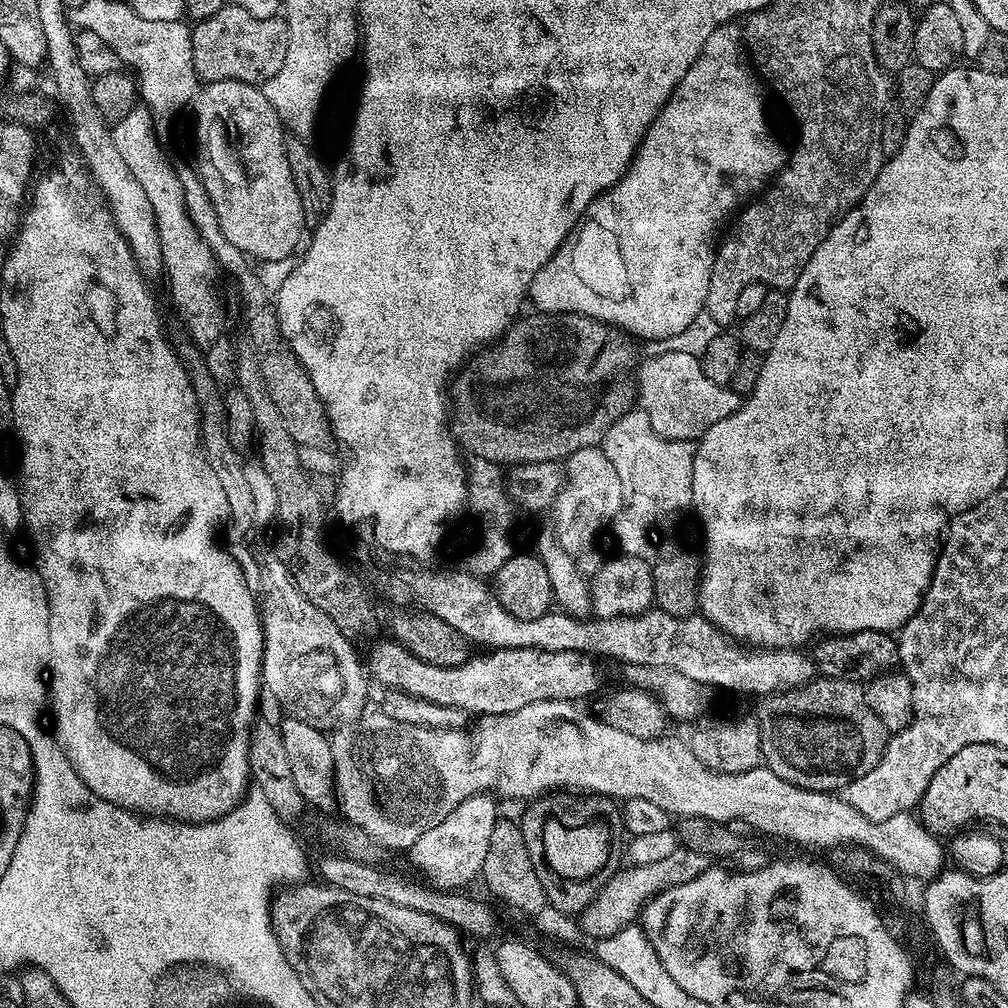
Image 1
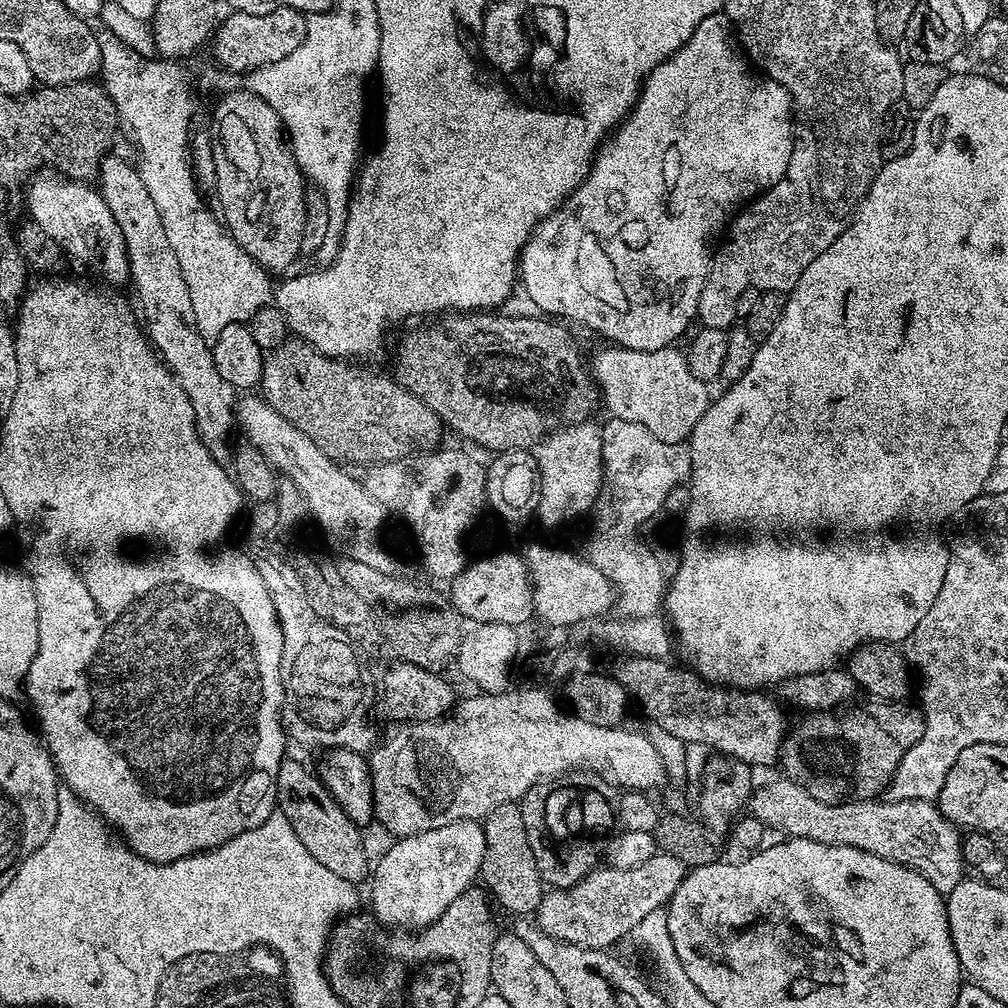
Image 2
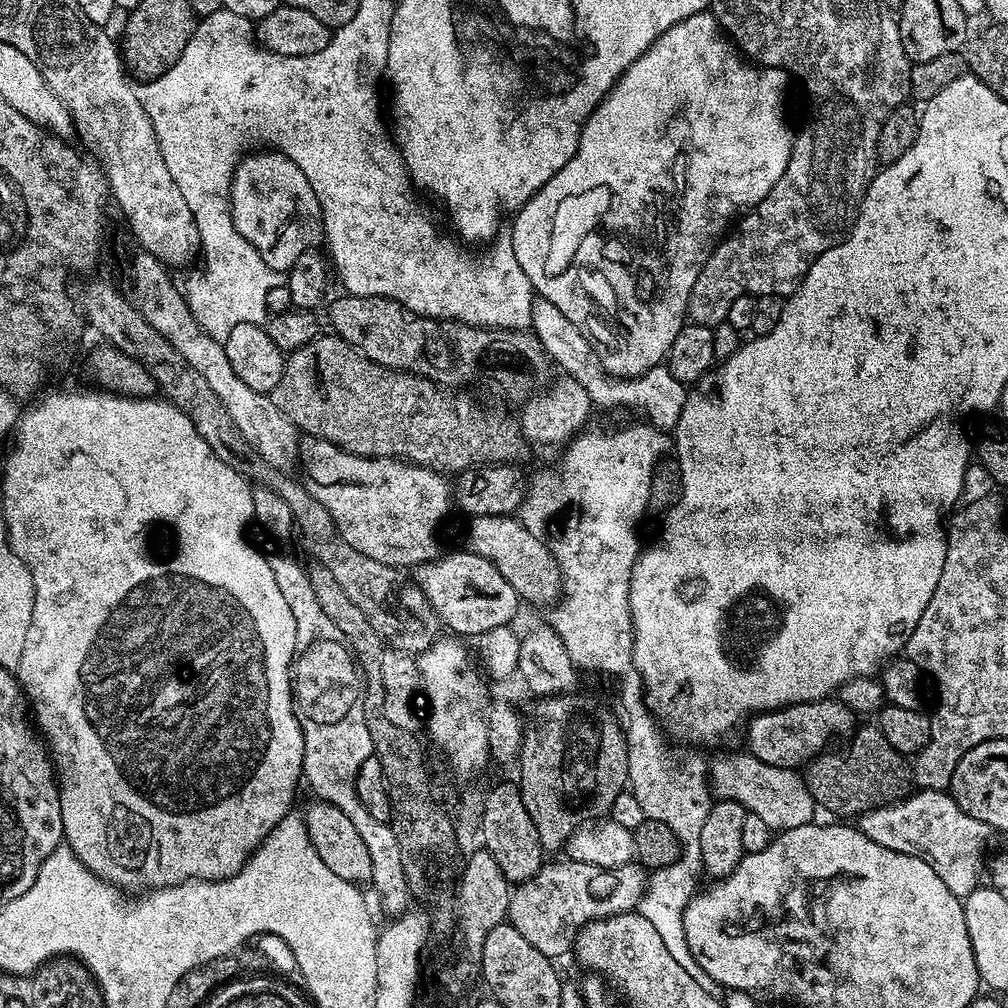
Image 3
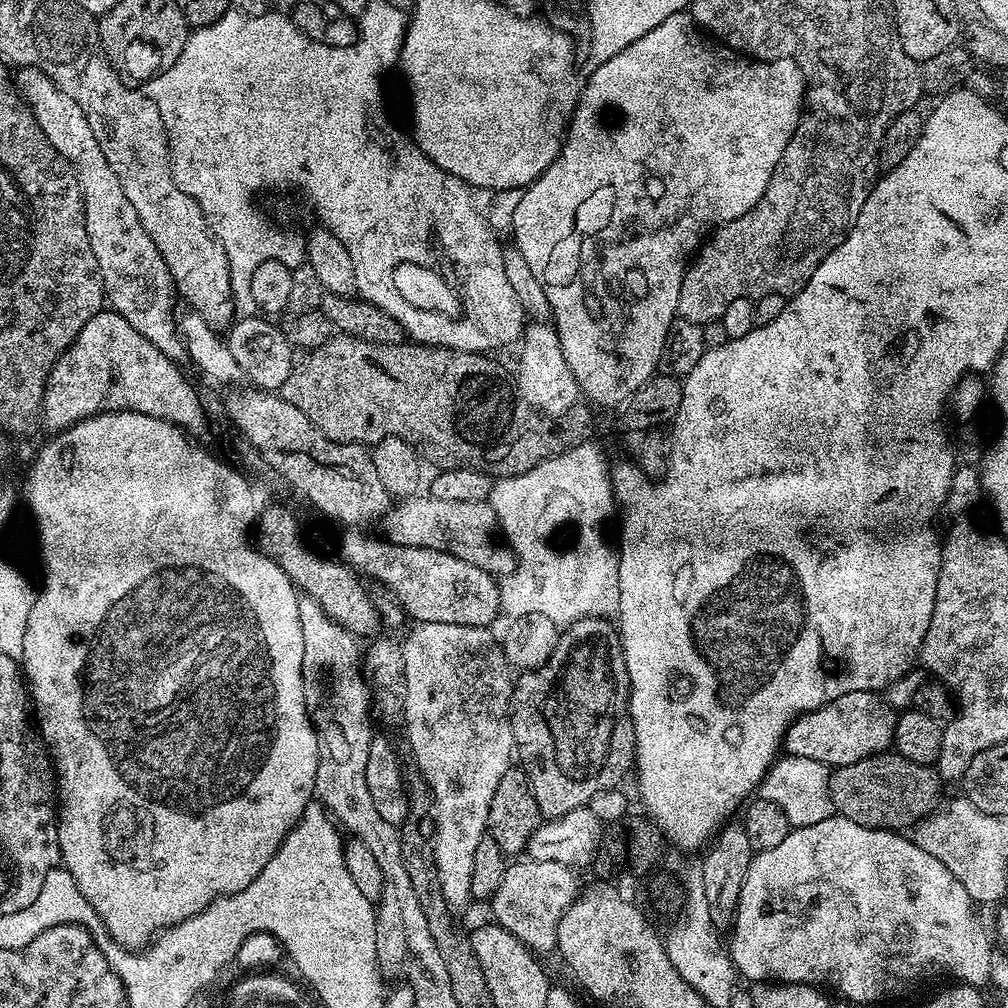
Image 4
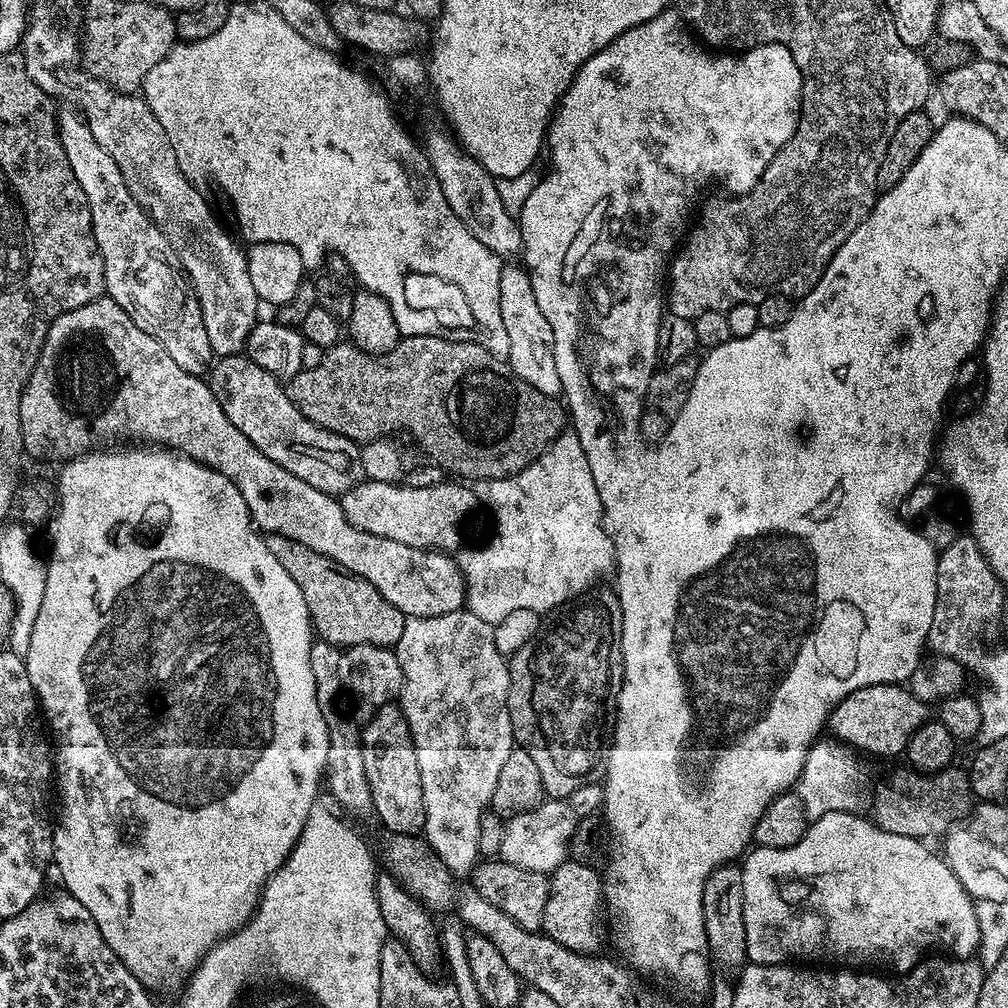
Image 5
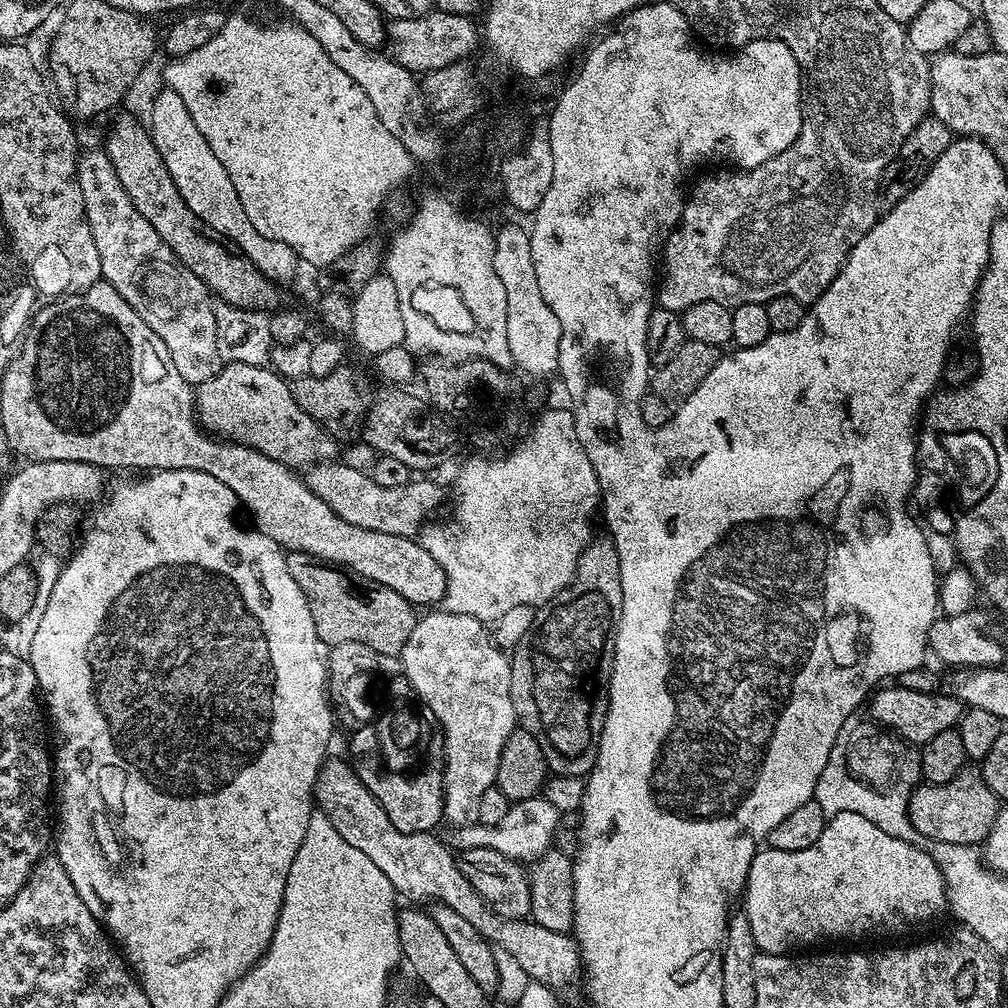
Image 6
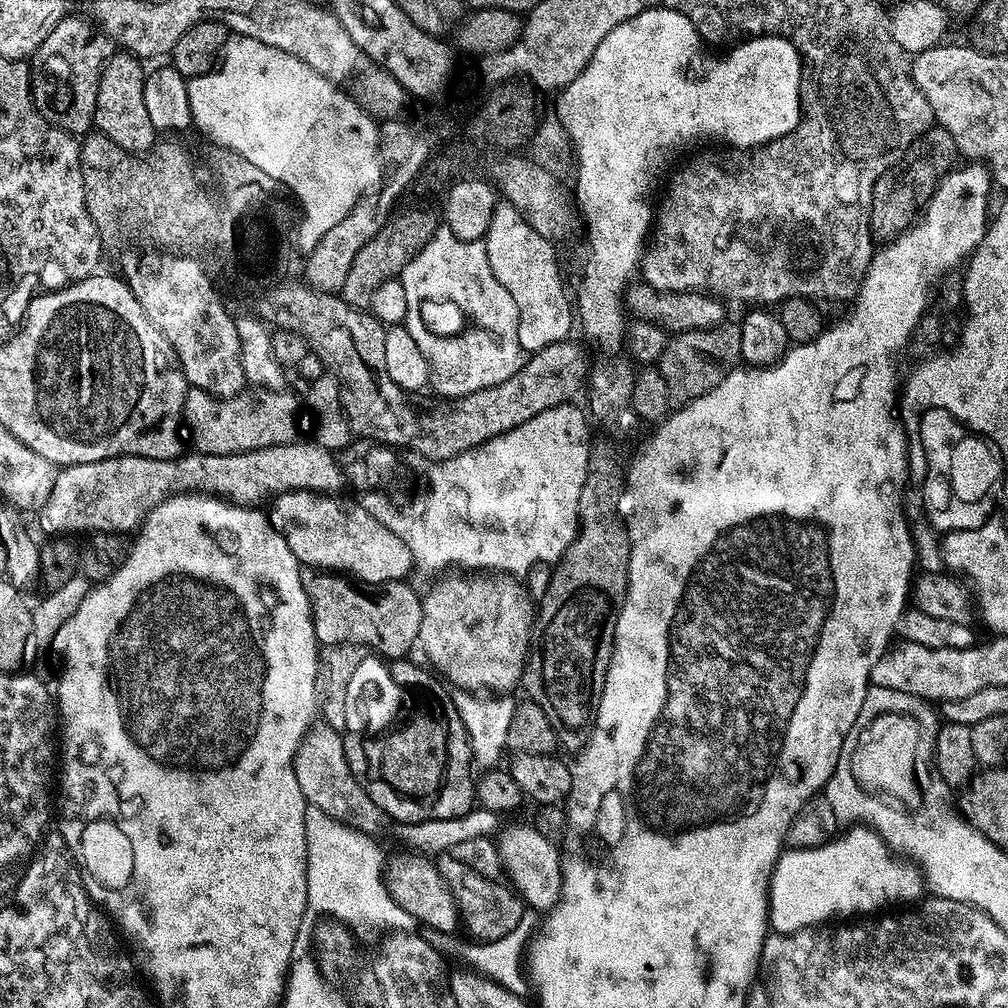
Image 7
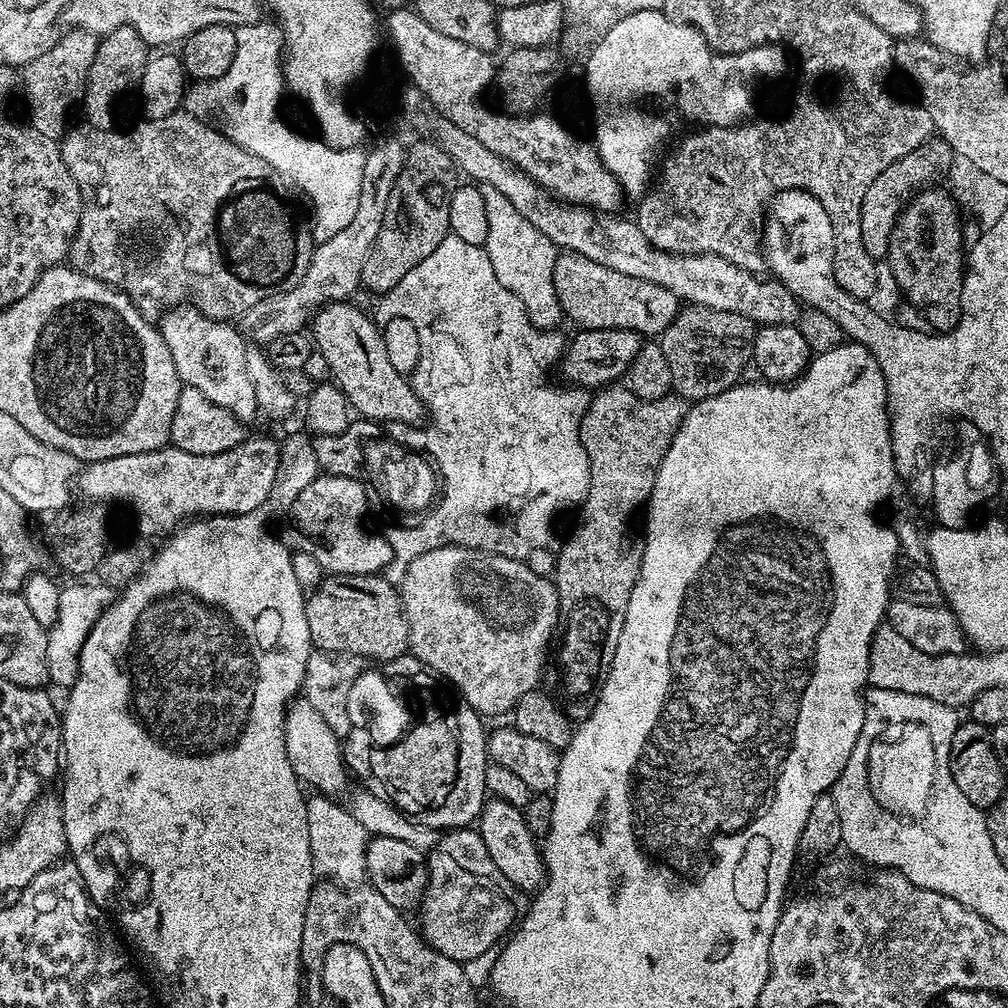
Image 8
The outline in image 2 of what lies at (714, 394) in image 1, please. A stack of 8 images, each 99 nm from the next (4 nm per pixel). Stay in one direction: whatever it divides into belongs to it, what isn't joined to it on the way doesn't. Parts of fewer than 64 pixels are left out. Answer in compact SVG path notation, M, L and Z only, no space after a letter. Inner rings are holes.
M604 346L601 352L590 356L590 375L598 389L599 399L612 411L611 415L617 420L626 422L638 422L638 426L646 426L658 442L667 444L684 444L698 426L698 418L706 414L710 403L708 396L709 385L705 381L694 378L688 369L688 361L679 347L669 346L662 350L653 352L638 352L629 348L617 348L615 346Z

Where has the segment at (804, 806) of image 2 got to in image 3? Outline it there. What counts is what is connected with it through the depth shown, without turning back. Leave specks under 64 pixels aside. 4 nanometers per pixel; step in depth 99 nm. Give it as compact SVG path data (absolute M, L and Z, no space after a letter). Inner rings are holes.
M918 790L885 808L876 808L859 817L858 827L870 842L886 846L898 854L910 854L928 861L928 865L958 897L966 897L981 883L980 867L984 864L984 847L990 830L978 818L970 818L947 791Z

